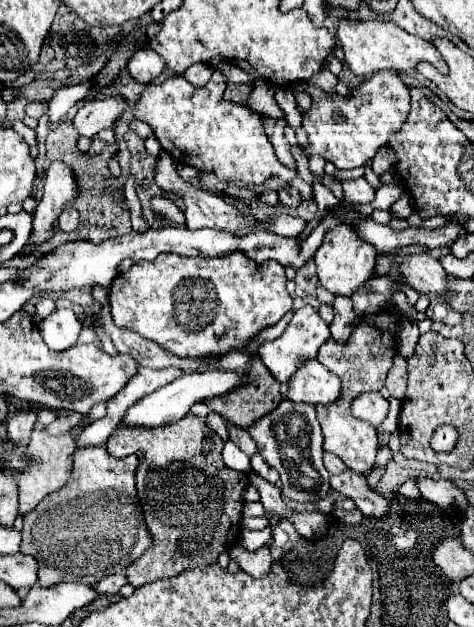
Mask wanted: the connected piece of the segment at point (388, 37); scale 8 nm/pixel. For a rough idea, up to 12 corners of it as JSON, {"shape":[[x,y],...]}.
{"shape":[[340,21],[346,65],[366,77],[424,61],[448,75],[432,43],[390,21]]}

